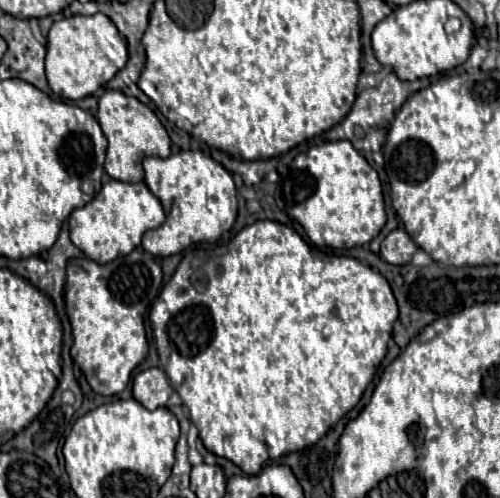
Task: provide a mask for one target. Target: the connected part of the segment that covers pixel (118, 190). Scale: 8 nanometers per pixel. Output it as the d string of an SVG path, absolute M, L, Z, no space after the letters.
M108 180L102 190L82 208L76 208L70 214L70 240L80 248L90 260L106 264L114 258L130 254L140 242L146 230L158 228L164 222L166 214L160 200L148 190L144 182L128 184L118 180Z

